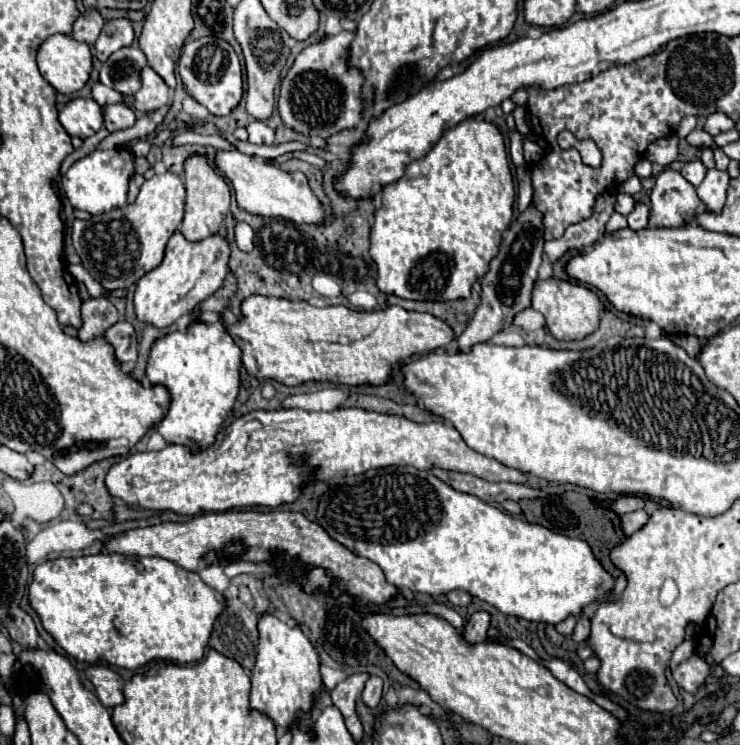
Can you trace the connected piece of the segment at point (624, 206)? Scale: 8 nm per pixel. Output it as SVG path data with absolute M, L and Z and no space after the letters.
M619 194L617 196L617 202L615 202L615 212L627 216L635 206L635 200L629 196L629 194Z

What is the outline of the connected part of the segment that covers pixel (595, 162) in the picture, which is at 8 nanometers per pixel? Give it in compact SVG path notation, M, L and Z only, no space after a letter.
M577 140L573 146L579 150L579 154L581 154L581 158L583 158L583 162L585 162L587 166L601 168L603 154L601 154L599 146L597 146L593 140Z

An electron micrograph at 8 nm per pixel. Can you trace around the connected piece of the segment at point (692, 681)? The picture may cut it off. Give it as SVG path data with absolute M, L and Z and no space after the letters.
M693 654L689 660L681 662L671 674L681 688L685 688L687 692L695 692L709 676L709 666L701 656Z

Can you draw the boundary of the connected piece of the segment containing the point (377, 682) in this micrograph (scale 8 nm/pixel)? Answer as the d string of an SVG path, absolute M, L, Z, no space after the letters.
M371 676L371 678L365 682L363 694L361 694L361 700L363 700L365 706L375 708L375 706L379 704L379 700L381 700L381 686L383 686L381 678L375 678L375 676Z

